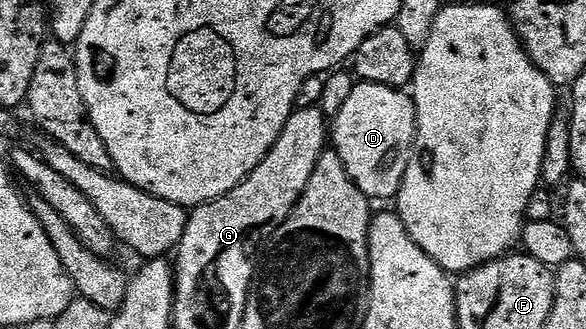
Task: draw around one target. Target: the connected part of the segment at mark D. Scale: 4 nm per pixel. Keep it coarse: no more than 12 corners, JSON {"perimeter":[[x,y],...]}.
{"perimeter":[[358,82],[331,147],[370,200],[396,196],[417,137],[404,90]]}

